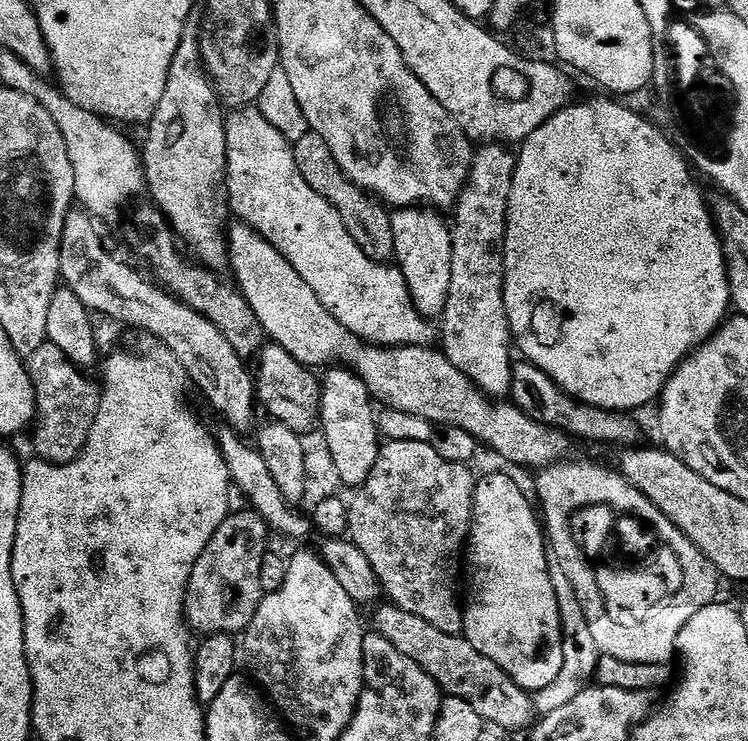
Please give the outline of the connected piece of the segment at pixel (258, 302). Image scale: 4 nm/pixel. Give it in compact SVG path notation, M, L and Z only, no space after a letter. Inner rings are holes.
M243 222L233 223L227 231L229 269L233 272L234 282L243 296L249 302L254 314L262 322L264 333L294 358L300 364L313 370L324 370L329 366L347 366L355 372L358 378L368 387L368 393L373 401L394 410L406 410L406 414L418 414L418 418L426 418L431 424L449 424L462 426L479 442L488 448L493 448L508 464L517 464L520 468L533 468L539 470L547 468L550 464L559 464L569 455L573 441L567 432L559 432L557 428L548 428L539 424L534 418L528 416L511 402L494 402L493 397L487 396L481 388L474 386L454 362L444 357L443 351L429 346L406 346L405 348L379 348L377 344L368 344L360 340L322 302L318 302L318 294L306 286L302 274L290 266L286 258L278 253L270 243L266 242L253 228Z

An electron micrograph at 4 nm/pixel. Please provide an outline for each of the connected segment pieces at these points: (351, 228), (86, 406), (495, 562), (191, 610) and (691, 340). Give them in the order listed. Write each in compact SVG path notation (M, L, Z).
M309 132L293 143L295 162L299 173L316 194L322 195L338 212L346 223L346 230L354 238L355 244L362 247L363 253L371 260L389 263L395 257L394 234L391 213L364 189L358 187L338 166L334 154L320 135Z
M47 342L38 346L38 350L34 350L34 354L27 357L26 363L32 384L36 387L36 418L30 432L32 444L36 447L35 455L52 464L68 464L71 460L77 460L90 438L90 430L96 421L102 391L101 385L97 381L95 384L88 377L91 375L72 362L62 350L58 350L58 346Z
M492 472L485 480L483 477L476 481L474 510L472 511L472 529L468 531L468 542L466 545L466 568L467 571L468 568L472 571L472 577L468 580L468 596L466 592L466 599L462 604L464 610L464 631L462 635L464 639L470 642L470 646L474 646L474 650L478 650L478 654L490 658L490 662L497 664L517 686L523 688L529 694L535 694L543 690L544 687L550 686L558 674L562 672L563 638L562 626L559 624L558 600L555 598L555 590L552 582L550 582L550 573L547 569L546 532L542 527L541 521L538 519L537 509L534 507L530 496L529 500L527 494L504 472Z
M253 510L233 511L218 526L214 538L202 550L202 558L194 562L184 599L184 618L193 633L227 632L243 634L258 610L266 593L262 588L262 560L269 551L270 529L266 521Z
M615 99L588 100L585 104L573 102L568 107L554 114L538 130L529 134L527 140L523 141L522 147L516 156L516 169L510 186L510 202L508 203L508 225L504 235L504 301L506 302L506 314L510 322L510 330L515 347L518 349L527 363L533 364L535 368L541 368L563 392L573 396L582 404L588 404L591 408L601 408L607 412L622 412L625 414L635 413L635 408L644 408L647 404L655 405L659 401L661 392L664 391L666 382L672 377L676 367L686 359L692 352L696 351L701 344L706 343L715 334L716 329L724 323L730 312L732 299L730 298L730 286L728 285L728 267L724 261L724 248L720 245L720 236L716 233L716 223L712 221L709 201L704 201L704 192L696 185L697 177L694 169L688 163L683 152L676 147L670 139L669 133L663 127L655 128L648 120L643 120L636 112L631 112L624 104L615 104Z

